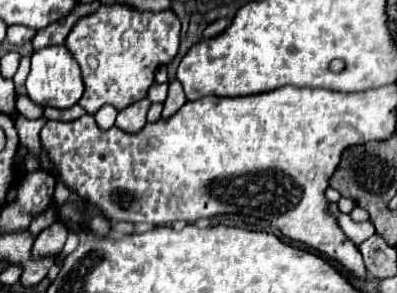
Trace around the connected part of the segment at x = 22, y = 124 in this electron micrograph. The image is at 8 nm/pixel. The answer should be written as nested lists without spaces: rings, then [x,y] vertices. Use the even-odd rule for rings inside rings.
[[[16,116],[16,130],[20,136],[20,144],[26,146],[30,150],[30,154],[34,154],[34,158],[40,162],[40,128],[46,124],[46,118],[38,118],[38,120],[28,120],[24,116]]]

